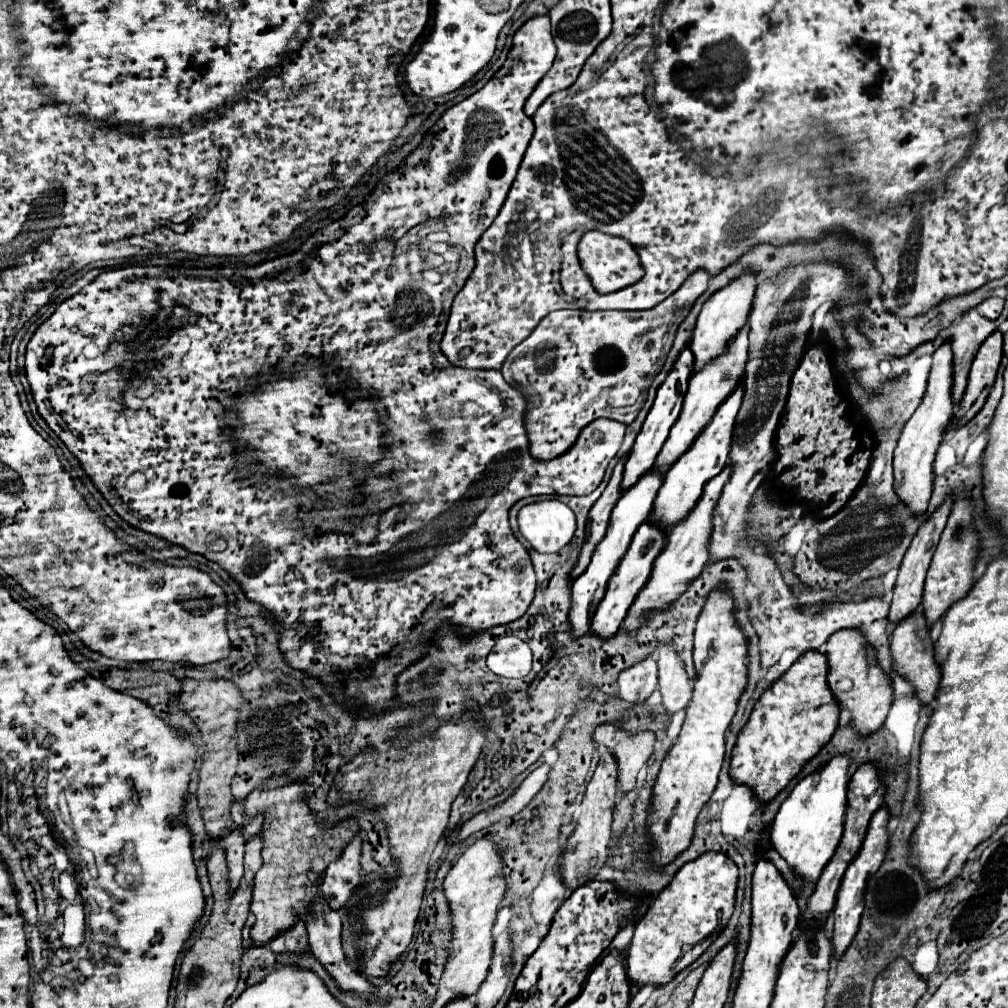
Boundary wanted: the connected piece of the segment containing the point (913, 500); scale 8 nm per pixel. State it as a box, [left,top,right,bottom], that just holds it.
[894,340,954,514]

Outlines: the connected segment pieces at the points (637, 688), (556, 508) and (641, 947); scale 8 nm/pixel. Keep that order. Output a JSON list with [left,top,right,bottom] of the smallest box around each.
[[618,654,658,704],[518,500,576,554],[628,852,738,986]]

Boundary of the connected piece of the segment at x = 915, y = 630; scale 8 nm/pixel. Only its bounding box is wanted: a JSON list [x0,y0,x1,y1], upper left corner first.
[892,610,942,704]

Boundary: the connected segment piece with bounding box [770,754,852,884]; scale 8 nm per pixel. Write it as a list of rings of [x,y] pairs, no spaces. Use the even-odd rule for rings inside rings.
[[[836,754],[836,758],[830,758],[822,766],[822,770],[816,770],[816,774],[808,774],[808,778],[802,778],[782,802],[772,822],[772,848],[790,864],[790,868],[800,878],[812,884],[818,880],[822,868],[830,862],[842,838],[846,790],[850,780],[848,766],[852,766],[852,762],[848,762],[848,754]]]

